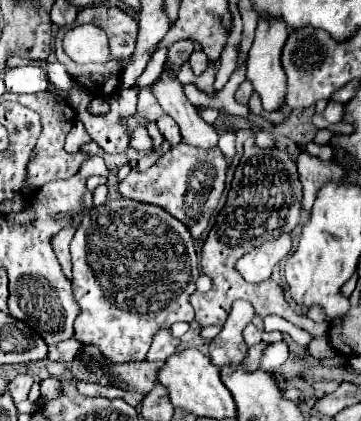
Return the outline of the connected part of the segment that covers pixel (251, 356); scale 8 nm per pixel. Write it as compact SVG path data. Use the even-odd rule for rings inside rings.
M261 342L248 349L246 359L244 359L244 365L250 370L256 370L259 368L260 359L264 349L268 346L268 343Z

